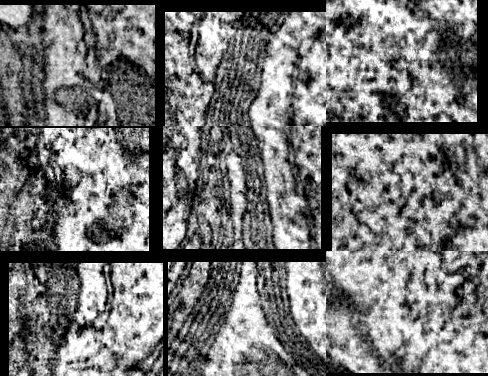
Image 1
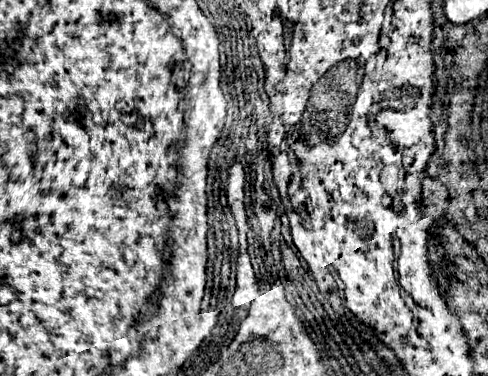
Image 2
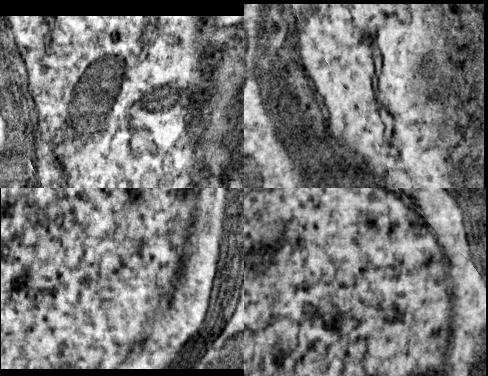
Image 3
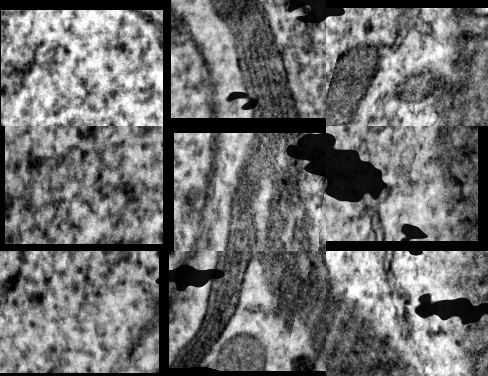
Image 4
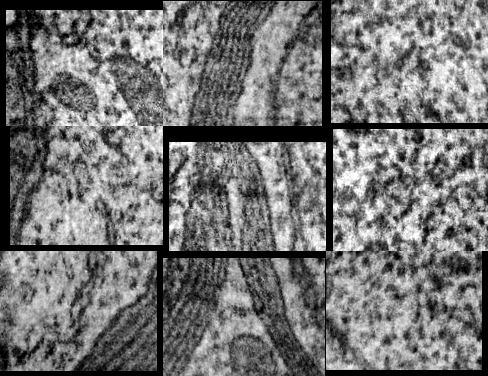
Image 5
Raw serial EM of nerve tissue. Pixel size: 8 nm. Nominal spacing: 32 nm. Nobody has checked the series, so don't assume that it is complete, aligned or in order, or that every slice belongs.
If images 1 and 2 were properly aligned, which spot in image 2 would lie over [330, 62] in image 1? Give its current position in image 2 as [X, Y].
[135, 64]

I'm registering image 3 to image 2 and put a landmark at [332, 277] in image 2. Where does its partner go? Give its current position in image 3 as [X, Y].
[316, 106]

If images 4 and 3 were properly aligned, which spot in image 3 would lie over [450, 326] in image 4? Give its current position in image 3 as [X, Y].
[438, 143]

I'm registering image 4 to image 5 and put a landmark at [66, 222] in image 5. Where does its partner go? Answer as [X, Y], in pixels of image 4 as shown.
[421, 207]

